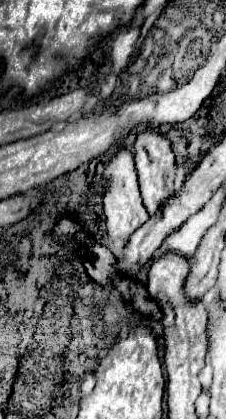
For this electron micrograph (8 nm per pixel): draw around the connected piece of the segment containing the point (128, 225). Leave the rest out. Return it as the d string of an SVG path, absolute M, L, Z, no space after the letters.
M120 148L114 158L104 166L102 172L106 180L106 194L104 194L104 214L106 214L106 224L108 224L108 234L112 240L122 240L124 244L128 242L130 234L138 230L150 216L142 204L140 188L138 188L138 176L134 168L134 154L126 148Z

